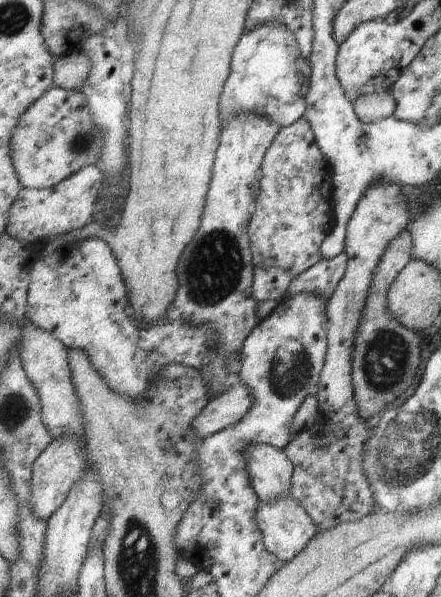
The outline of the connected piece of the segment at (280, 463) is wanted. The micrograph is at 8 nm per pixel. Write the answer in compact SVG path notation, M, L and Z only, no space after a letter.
M254 445L245 456L248 479L259 501L268 503L290 496L292 464L283 450L269 445Z

